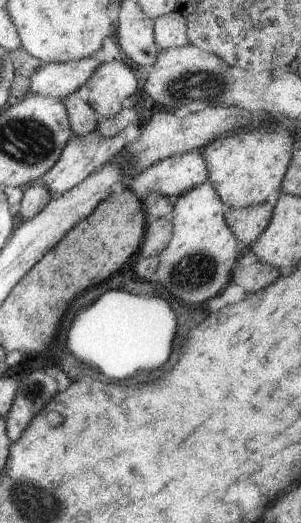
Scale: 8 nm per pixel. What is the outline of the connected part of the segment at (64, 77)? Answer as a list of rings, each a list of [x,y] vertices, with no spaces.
[[[95,57],[64,63],[41,63],[29,77],[29,93],[63,100],[86,85],[99,65]]]

